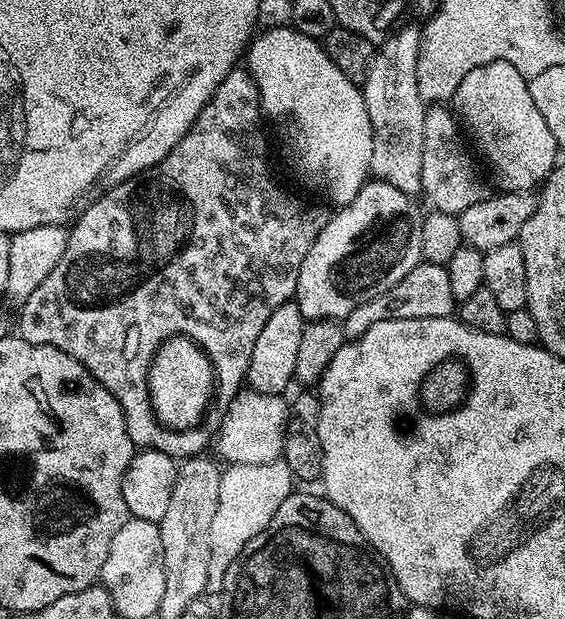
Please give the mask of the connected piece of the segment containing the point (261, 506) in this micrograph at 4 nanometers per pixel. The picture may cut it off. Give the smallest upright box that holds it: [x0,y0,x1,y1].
[206,461,293,596]

